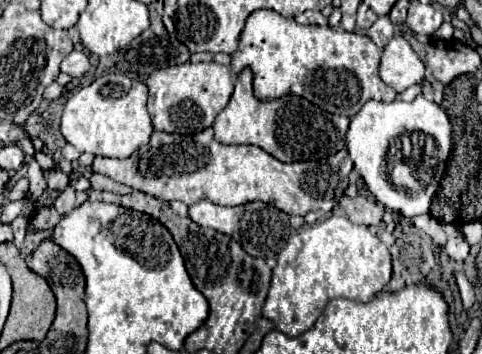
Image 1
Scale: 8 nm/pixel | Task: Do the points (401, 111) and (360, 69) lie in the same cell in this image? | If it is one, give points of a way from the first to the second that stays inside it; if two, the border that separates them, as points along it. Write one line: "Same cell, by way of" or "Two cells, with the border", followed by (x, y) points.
Two cells, with the border (349, 120), (369, 100), (388, 103), (396, 100)

